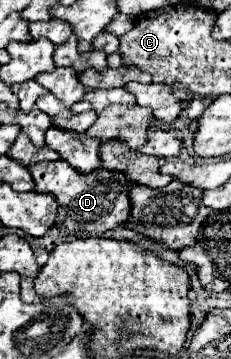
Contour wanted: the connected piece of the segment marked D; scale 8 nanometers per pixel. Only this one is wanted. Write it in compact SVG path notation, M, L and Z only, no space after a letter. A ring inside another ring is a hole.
M64 160L34 164L28 170L34 178L36 192L56 196L60 208L54 226L60 230L62 236L78 236L78 238L98 236L106 230L124 224L126 218L130 216L130 198L128 198L130 184L122 172L108 172L104 168L98 168L96 172L80 174L72 170L70 164L66 164ZM62 208L66 212L64 222L62 222Z

